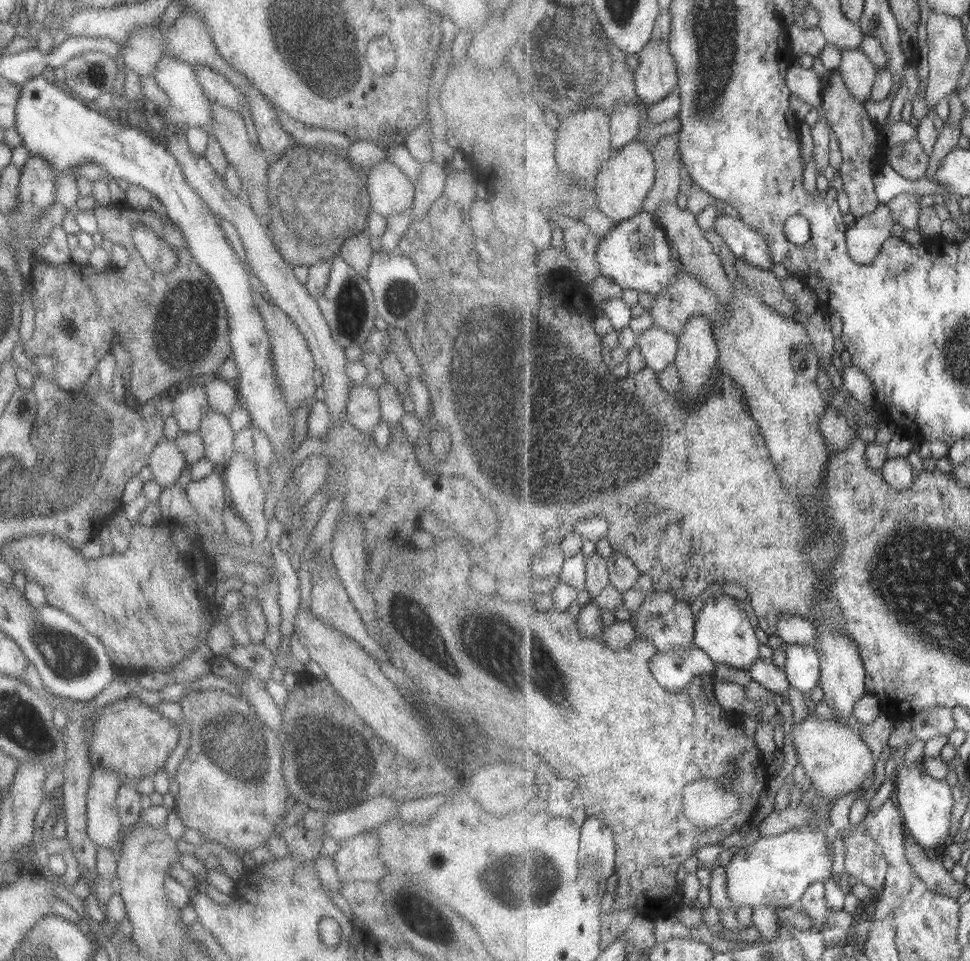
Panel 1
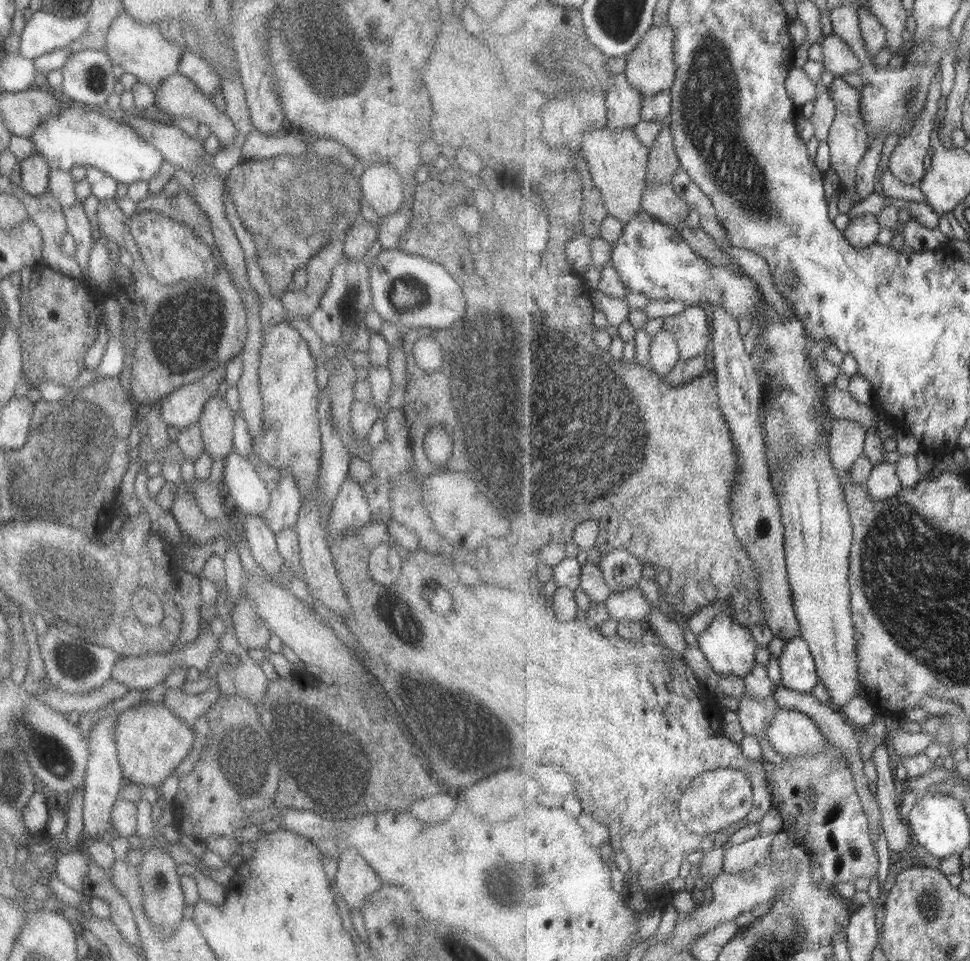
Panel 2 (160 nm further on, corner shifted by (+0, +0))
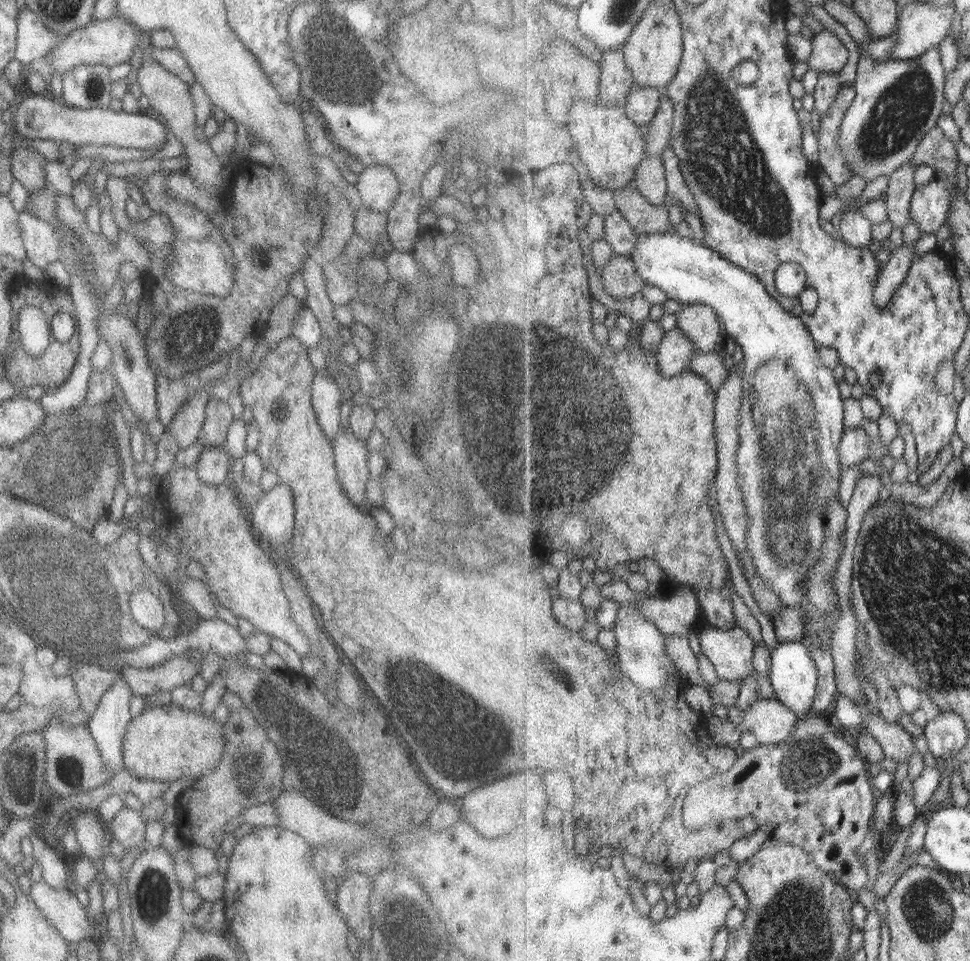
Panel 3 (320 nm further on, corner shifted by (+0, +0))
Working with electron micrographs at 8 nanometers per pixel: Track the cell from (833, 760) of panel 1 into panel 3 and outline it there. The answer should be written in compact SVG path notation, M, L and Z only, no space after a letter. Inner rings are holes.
M774 698L757 700L745 711L739 725L744 732L752 733L759 744L781 744L798 729L799 717Z

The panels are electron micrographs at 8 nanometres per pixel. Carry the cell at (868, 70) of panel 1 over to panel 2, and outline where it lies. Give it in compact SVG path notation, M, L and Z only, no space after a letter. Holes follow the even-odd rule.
M832 33L823 37L819 45L823 47L825 68L835 78L842 77L847 72L860 75L862 62L855 56L853 49L843 37Z

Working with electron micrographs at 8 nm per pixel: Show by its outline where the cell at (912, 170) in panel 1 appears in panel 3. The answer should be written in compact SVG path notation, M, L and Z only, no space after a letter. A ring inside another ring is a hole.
M911 162L899 168L889 175L888 189L886 190L886 203L889 212L889 221L893 223L894 229L904 228L911 219L910 206L915 189L915 170L917 165Z

